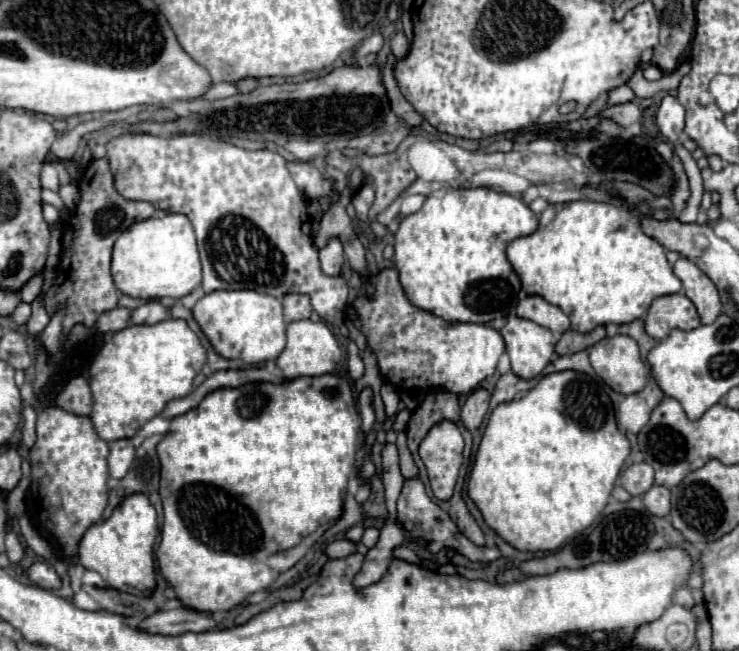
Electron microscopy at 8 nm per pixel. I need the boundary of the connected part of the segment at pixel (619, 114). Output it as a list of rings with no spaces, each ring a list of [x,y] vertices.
[[[624,103],[624,105],[614,105],[614,107],[610,107],[610,109],[606,109],[606,111],[600,113],[600,117],[608,117],[608,115],[610,115],[620,127],[628,127],[628,125],[640,121],[642,109],[640,109],[638,105],[634,105],[634,103]]]

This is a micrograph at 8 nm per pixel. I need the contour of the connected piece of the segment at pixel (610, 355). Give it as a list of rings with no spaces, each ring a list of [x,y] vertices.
[[[628,335],[606,337],[590,351],[590,365],[596,375],[616,393],[632,395],[646,385],[646,367],[640,359],[638,345]]]

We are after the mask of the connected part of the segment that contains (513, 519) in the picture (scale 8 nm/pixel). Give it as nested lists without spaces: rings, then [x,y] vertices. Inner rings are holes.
[[[576,371],[552,373],[542,377],[526,397],[502,403],[492,411],[470,471],[468,497],[480,509],[486,525],[514,549],[556,551],[566,539],[588,529],[604,511],[628,453],[630,443],[616,427],[604,383]]]

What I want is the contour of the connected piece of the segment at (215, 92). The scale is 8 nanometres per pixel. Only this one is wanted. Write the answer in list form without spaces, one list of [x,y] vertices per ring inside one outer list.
[[[216,83],[204,97],[210,101],[210,99],[226,99],[228,95],[236,95],[236,93],[240,93],[236,85],[232,85],[232,83]]]

